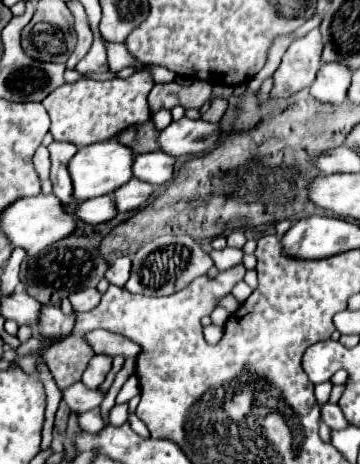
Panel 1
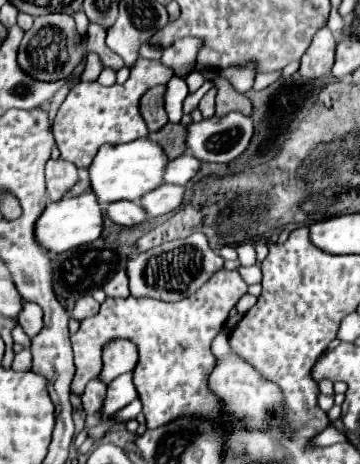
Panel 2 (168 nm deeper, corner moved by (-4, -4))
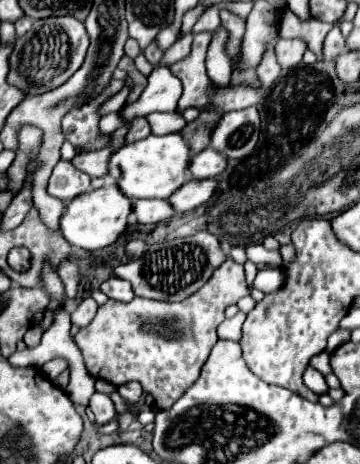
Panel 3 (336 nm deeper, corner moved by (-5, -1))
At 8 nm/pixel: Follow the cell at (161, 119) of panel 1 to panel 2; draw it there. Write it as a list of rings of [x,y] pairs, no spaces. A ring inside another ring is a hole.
[[[177,76],[165,84],[165,112],[169,116],[169,122],[179,122],[183,118],[183,100],[187,94],[189,90],[185,80],[179,80]]]

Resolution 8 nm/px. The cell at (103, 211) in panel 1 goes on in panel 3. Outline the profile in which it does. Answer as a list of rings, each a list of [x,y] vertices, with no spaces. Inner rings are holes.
[[[132,201],[132,213],[138,223],[160,223],[176,215],[176,211],[168,205],[168,201]]]

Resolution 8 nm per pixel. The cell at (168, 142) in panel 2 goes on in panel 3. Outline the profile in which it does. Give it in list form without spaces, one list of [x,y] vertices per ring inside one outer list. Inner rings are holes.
[[[204,111],[204,113],[200,113],[200,117],[196,121],[186,123],[186,127],[180,131],[180,135],[188,141],[188,147],[192,149],[194,155],[200,153],[208,145],[210,129],[218,117],[220,117],[220,111],[212,111],[212,113]]]

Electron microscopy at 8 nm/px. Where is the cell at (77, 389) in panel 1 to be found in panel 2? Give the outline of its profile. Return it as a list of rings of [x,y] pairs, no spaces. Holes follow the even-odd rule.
[[[131,372],[129,374],[121,374],[119,378],[115,378],[107,386],[107,398],[103,402],[101,414],[103,416],[113,416],[115,412],[125,408],[135,398],[137,398],[137,392],[135,392],[135,386],[133,386],[133,380],[131,380]]]

